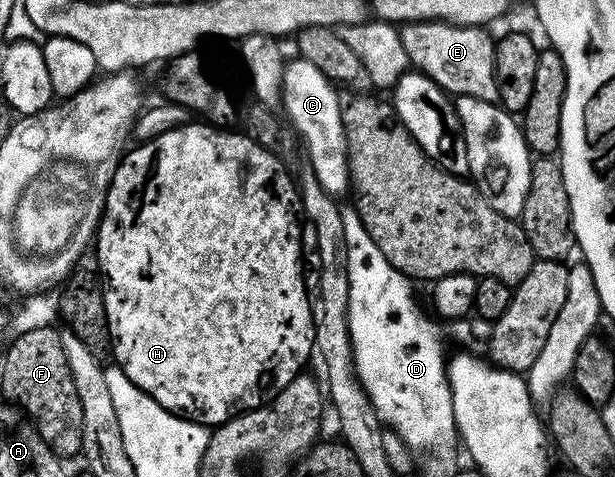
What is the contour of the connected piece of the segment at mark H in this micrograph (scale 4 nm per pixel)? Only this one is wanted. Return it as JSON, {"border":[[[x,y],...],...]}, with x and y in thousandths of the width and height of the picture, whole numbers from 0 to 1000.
{"border":[[[307,256],[244,296],[229,298],[192,340],[190,358],[179,379],[179,398],[172,405],[172,436],[166,440],[166,463],[156,491],[158,570],[169,591],[166,625],[169,652],[176,660],[182,748],[192,755],[187,757],[190,771],[202,778],[221,813],[231,816],[275,866],[288,866],[322,891],[353,895],[376,874],[428,847],[441,826],[462,813],[496,776],[491,771],[498,755],[504,740],[507,748],[512,738],[511,652],[506,616],[498,616],[498,589],[491,583],[491,480],[485,474],[481,379],[472,373],[473,356],[449,333],[449,325],[429,317],[429,308],[415,304],[411,291],[392,277],[377,279],[379,273],[324,256]]]}

